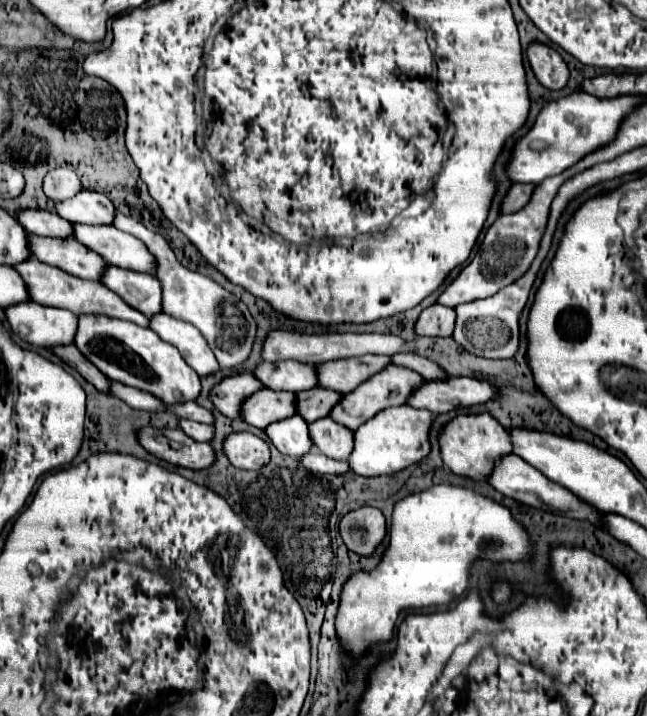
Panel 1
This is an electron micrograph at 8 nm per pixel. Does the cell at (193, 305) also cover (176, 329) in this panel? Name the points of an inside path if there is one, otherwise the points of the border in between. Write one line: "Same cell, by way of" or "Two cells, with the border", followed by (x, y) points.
Two cells, with the border (162, 310), (165, 310), (165, 313), (173, 314), (173, 317), (181, 318), (183, 321), (188, 321), (195, 325), (209, 344), (219, 364)

